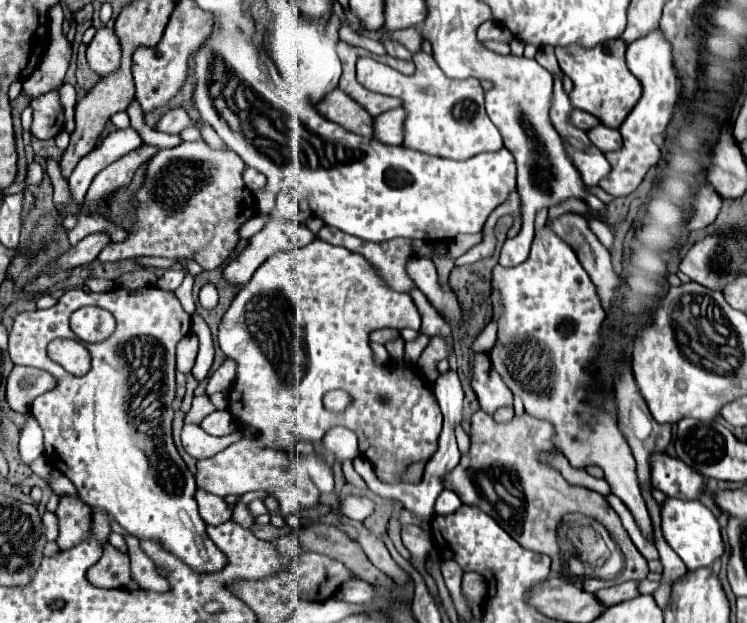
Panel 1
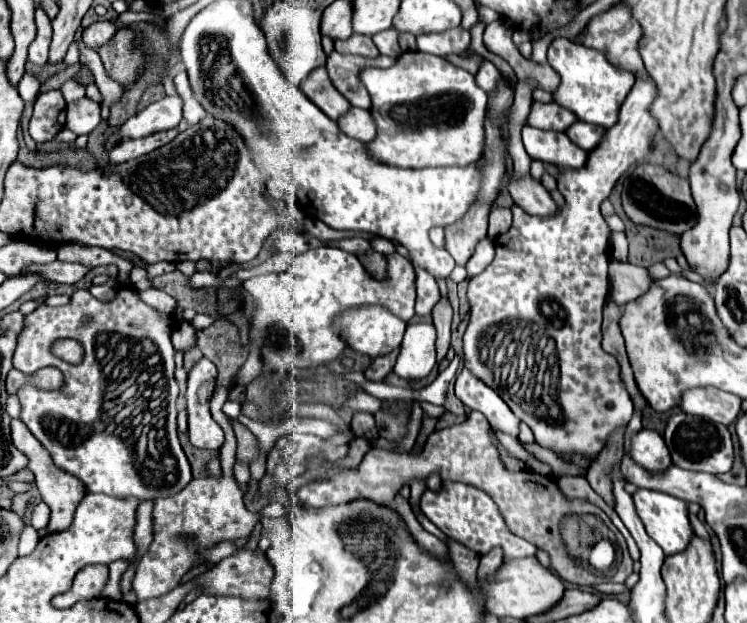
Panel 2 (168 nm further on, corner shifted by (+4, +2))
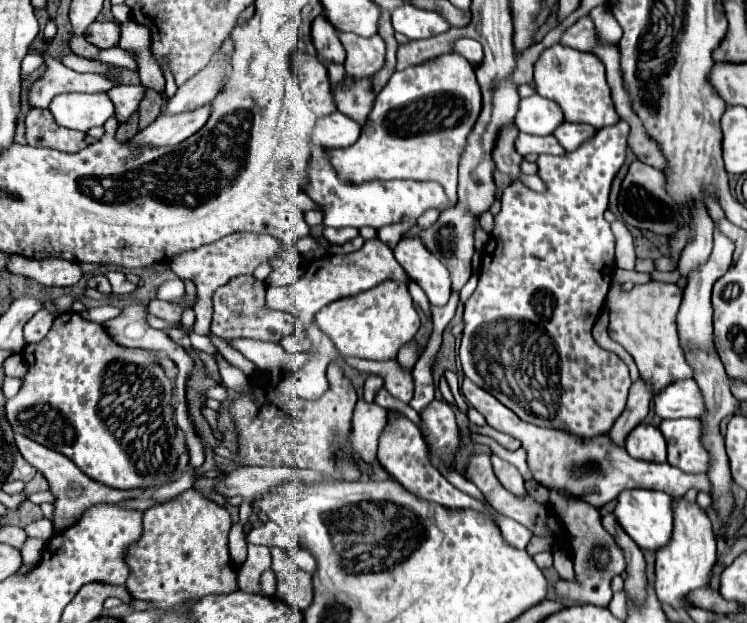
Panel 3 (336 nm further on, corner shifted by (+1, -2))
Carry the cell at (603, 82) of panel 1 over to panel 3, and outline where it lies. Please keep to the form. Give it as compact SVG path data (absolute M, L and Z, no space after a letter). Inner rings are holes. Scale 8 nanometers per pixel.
M560 43L544 49L538 61L534 63L534 83L536 83L536 93L540 87L542 97L556 101L560 109L564 109L566 121L588 123L596 129L620 121L610 97L610 87L606 83L604 63L594 53L578 51Z

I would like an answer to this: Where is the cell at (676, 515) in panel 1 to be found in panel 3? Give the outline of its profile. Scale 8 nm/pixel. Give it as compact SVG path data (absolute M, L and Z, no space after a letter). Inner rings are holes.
M628 489L616 497L616 509L614 509L616 521L620 521L620 527L636 541L642 549L660 549L670 541L672 535L672 497L664 491L648 491L648 489Z

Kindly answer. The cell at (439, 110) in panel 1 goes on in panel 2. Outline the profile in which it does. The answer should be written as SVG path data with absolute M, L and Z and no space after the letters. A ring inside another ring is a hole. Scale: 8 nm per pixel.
M413 51L413 53L403 53L397 63L389 69L377 69L377 67L367 67L361 71L361 81L367 87L369 95L371 95L371 113L375 117L377 123L377 137L367 145L369 151L373 153L373 157L381 163L389 163L389 165L399 165L399 167L409 167L409 169L421 169L421 167L447 167L447 165L469 165L473 161L477 161L483 151L485 151L485 109L487 109L487 95L477 87L475 77L461 69L455 67L451 63L447 63L443 57L437 55L429 55L429 53L421 53L421 51Z

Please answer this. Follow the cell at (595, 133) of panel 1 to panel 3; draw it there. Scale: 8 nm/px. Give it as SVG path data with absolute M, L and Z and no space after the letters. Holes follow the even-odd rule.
M564 121L564 125L560 125L560 129L556 129L556 133L552 133L552 135L560 141L560 145L566 151L574 151L580 143L584 143L586 139L590 139L594 133L596 133L596 129L592 125Z

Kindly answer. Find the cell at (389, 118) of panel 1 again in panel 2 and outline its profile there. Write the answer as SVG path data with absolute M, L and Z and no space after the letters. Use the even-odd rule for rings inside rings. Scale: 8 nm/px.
M353 107L347 115L343 115L341 119L337 119L337 125L353 139L359 141L373 141L373 137L377 137L377 123L373 121L373 115L369 113L369 109L357 109Z

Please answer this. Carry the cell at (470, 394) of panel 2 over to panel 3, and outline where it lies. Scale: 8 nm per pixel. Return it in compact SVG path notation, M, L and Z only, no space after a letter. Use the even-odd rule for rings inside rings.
M464 379L462 395L474 409L478 409L484 415L490 427L522 443L522 449L526 451L526 459L528 459L528 469L540 485L568 493L576 499L584 499L596 509L616 499L616 495L624 489L658 489L672 497L684 497L684 491L688 491L690 487L710 493L710 483L704 473L690 475L668 463L650 463L650 461L634 459L626 453L624 447L612 445L612 439L608 435L584 439L558 429L544 429L526 423L514 411L504 407L496 397L492 397L488 391L474 385L470 379Z

